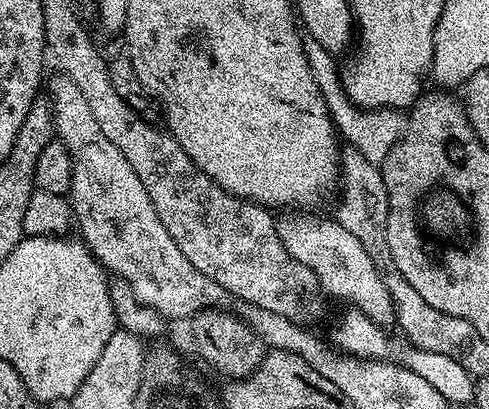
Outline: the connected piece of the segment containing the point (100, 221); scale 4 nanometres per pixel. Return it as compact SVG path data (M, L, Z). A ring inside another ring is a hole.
M57 75L48 89L52 92L52 128L72 161L70 204L74 225L80 228L79 236L97 261L109 274L126 279L137 299L165 319L191 319L209 307L227 306L228 292L214 279L202 275L182 255L178 243L170 239L170 231L162 227L162 219L158 219L142 179L134 175L126 155L99 129L74 79Z

